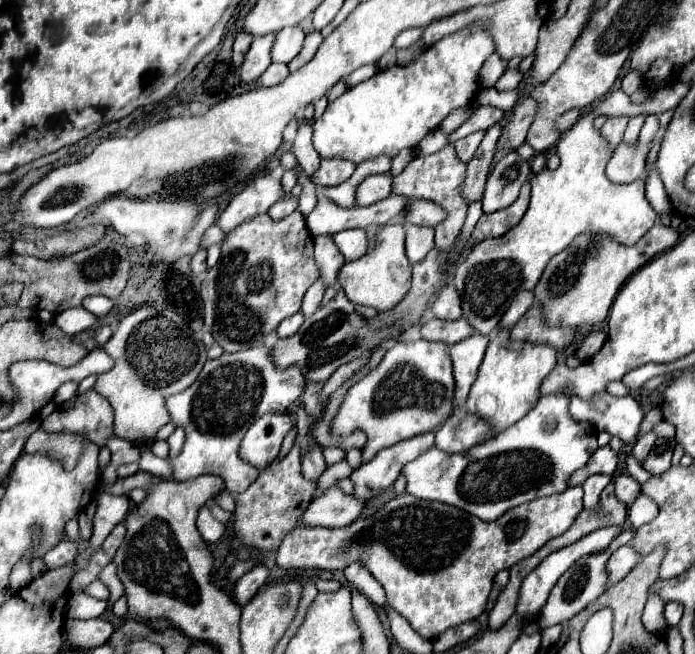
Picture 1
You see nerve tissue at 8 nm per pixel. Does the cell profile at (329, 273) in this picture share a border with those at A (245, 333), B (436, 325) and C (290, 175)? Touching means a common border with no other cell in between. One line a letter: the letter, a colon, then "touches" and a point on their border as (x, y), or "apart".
A: touches (314, 257)
B: apart
C: apart

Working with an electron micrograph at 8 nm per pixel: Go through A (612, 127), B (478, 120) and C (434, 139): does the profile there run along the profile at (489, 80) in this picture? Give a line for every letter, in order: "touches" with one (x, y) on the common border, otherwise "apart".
A: apart
B: apart
C: apart

